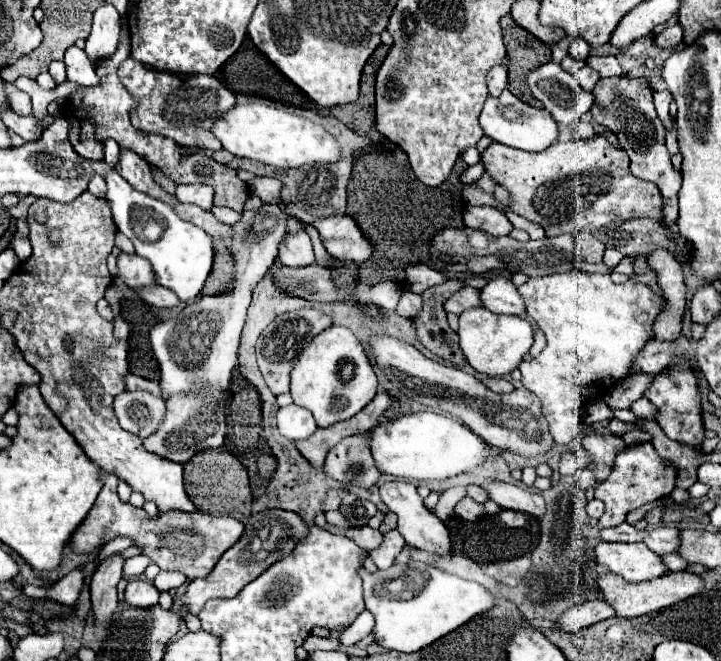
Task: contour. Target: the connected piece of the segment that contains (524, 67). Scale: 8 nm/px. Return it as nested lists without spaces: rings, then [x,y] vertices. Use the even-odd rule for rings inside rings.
[[[510,14],[502,18],[502,30],[504,30],[504,42],[508,50],[508,90],[520,98],[522,102],[528,102],[530,106],[538,106],[540,102],[532,96],[526,84],[526,74],[552,60],[552,52],[548,44],[542,44],[536,36],[526,32],[522,26],[518,26]]]

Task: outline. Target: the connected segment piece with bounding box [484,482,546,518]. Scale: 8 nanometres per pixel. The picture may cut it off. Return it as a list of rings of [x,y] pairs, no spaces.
[[[486,482],[484,488],[488,490],[490,498],[506,510],[526,512],[536,518],[542,518],[546,514],[546,504],[540,494],[528,492],[524,488],[518,488],[514,484],[506,484],[506,482]]]

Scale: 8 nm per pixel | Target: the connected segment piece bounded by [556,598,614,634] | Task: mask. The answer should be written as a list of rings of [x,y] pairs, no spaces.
[[[592,598],[592,600],[584,600],[576,606],[572,606],[566,614],[562,614],[558,618],[558,628],[564,632],[580,632],[600,620],[612,618],[614,616],[614,608],[610,608],[610,604],[606,604],[600,598]]]

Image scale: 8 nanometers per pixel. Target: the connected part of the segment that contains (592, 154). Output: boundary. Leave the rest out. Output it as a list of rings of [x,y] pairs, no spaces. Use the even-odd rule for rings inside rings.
[[[594,136],[590,140],[570,140],[556,142],[542,152],[524,152],[510,148],[506,144],[492,142],[482,154],[484,172],[500,186],[510,192],[510,210],[518,216],[524,216],[530,222],[536,222],[544,228],[546,236],[560,236],[570,232],[576,242],[576,254],[588,262],[602,262],[604,244],[594,238],[594,232],[600,226],[606,226],[616,220],[634,220],[634,218],[660,218],[662,216],[662,198],[656,184],[644,182],[630,172],[628,154],[622,148],[614,148],[604,136]]]

